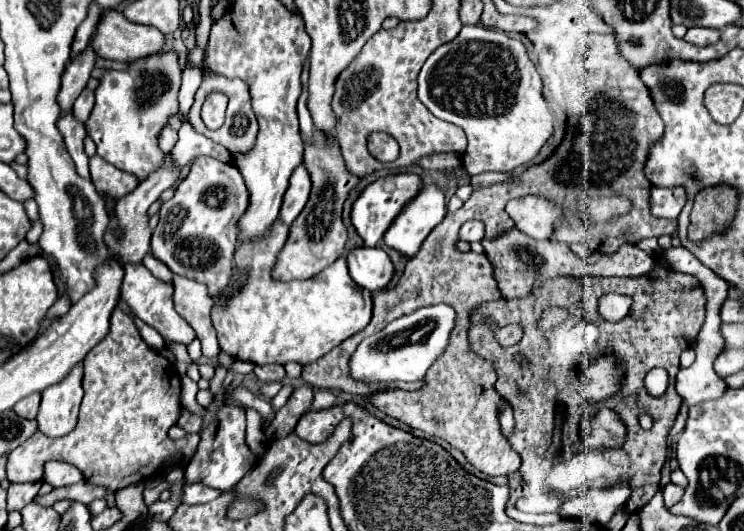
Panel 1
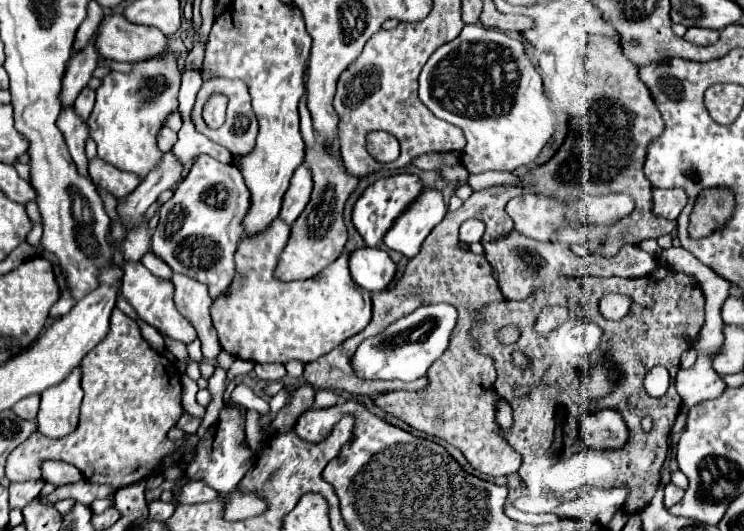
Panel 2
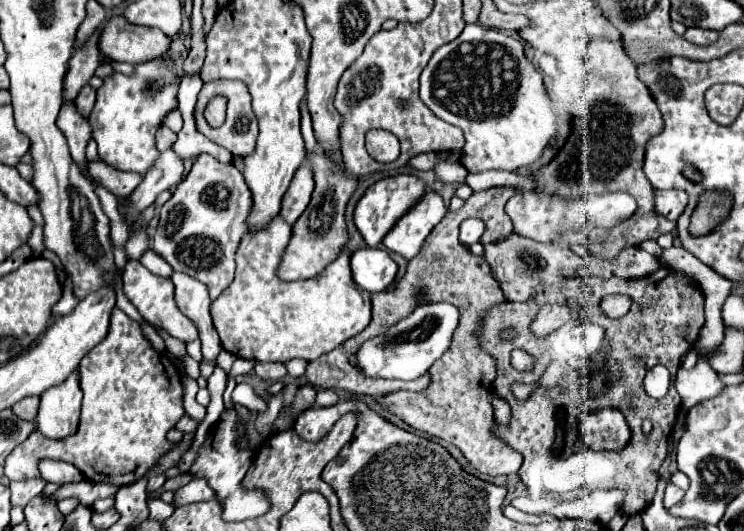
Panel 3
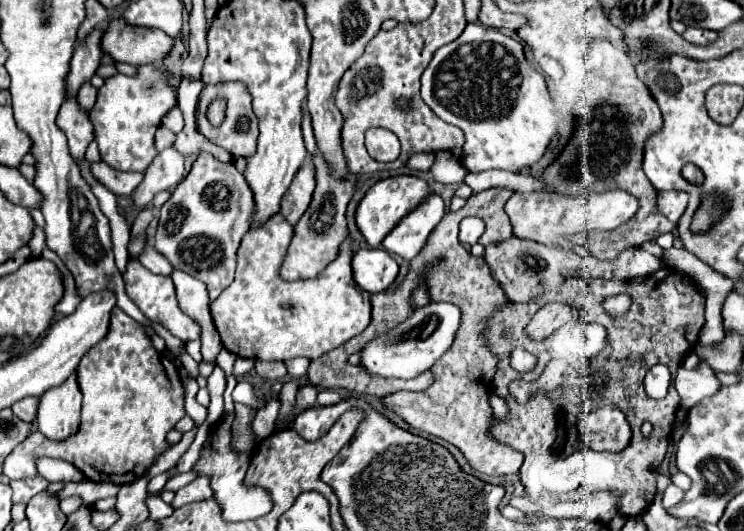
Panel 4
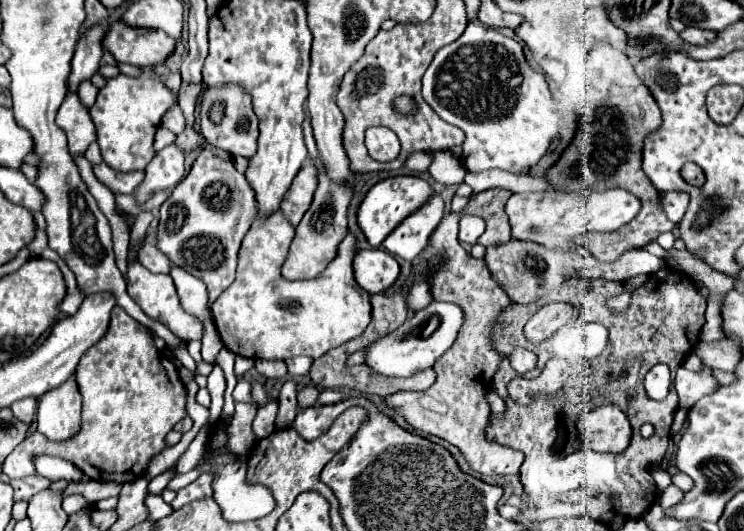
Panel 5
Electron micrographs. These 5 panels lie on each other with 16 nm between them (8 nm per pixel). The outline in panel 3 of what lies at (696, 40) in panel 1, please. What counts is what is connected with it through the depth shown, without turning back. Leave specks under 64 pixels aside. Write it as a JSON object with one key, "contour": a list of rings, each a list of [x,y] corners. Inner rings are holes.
{"contour":[[[686,28],[686,32],[684,32],[682,38],[688,40],[688,42],[692,42],[692,44],[698,44],[698,46],[708,46],[708,44],[712,44],[712,42],[718,40],[718,32],[704,30],[704,28]]]}

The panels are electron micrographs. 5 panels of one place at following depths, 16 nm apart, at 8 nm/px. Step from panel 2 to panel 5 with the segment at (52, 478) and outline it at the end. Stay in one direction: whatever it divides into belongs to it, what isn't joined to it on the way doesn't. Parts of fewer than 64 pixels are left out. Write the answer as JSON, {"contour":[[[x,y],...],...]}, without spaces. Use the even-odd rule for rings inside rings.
{"contour":[[[40,454],[34,458],[34,468],[38,474],[50,478],[50,480],[60,480],[60,478],[66,478],[66,480],[80,480],[82,472],[68,460],[64,458],[58,458],[58,456],[46,456],[46,454]]]}

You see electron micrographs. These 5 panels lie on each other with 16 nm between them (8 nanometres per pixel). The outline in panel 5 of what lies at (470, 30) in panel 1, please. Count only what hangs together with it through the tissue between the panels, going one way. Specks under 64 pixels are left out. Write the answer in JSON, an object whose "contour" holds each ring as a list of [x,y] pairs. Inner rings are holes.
{"contour":[[[470,22],[456,42],[436,52],[430,68],[422,78],[422,96],[442,120],[458,126],[466,134],[466,142],[462,144],[462,162],[470,172],[500,168],[520,176],[532,174],[532,168],[548,152],[560,130],[556,100],[550,94],[548,82],[542,74],[530,68],[522,46],[498,30],[478,22]]]}

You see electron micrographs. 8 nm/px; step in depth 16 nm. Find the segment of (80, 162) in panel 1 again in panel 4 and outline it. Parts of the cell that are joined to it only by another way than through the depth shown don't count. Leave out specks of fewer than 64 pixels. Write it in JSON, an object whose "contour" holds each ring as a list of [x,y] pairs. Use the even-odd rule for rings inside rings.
{"contour":[[[68,96],[64,104],[60,106],[58,118],[56,118],[58,128],[64,130],[68,138],[68,148],[74,158],[84,158],[84,152],[88,144],[94,140],[94,130],[90,116],[80,108],[76,96]]]}

